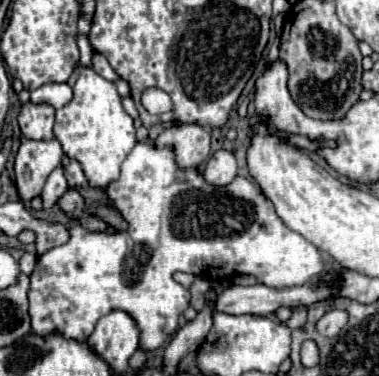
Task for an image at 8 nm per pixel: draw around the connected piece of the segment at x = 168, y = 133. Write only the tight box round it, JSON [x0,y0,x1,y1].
[156,122,210,168]

